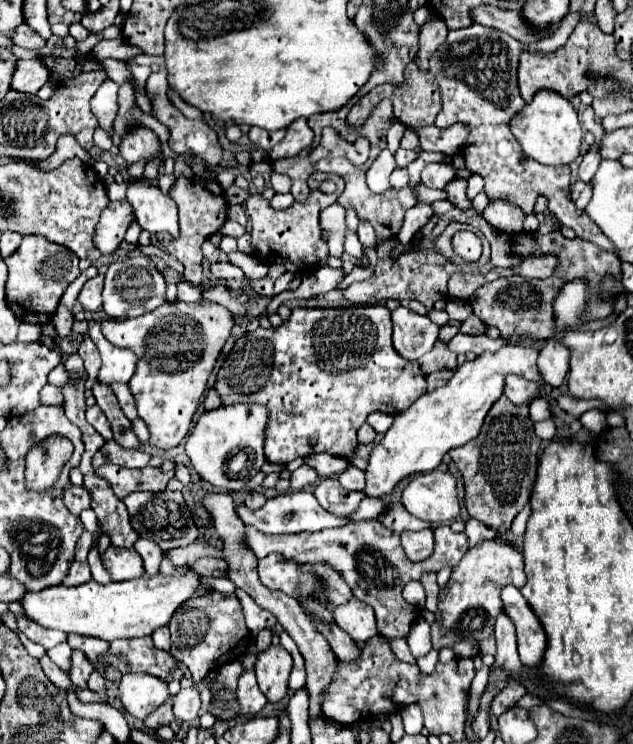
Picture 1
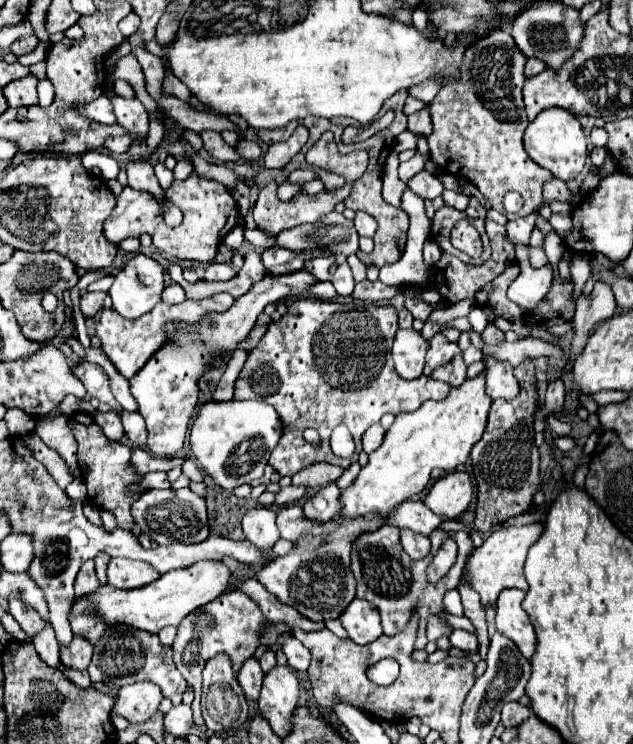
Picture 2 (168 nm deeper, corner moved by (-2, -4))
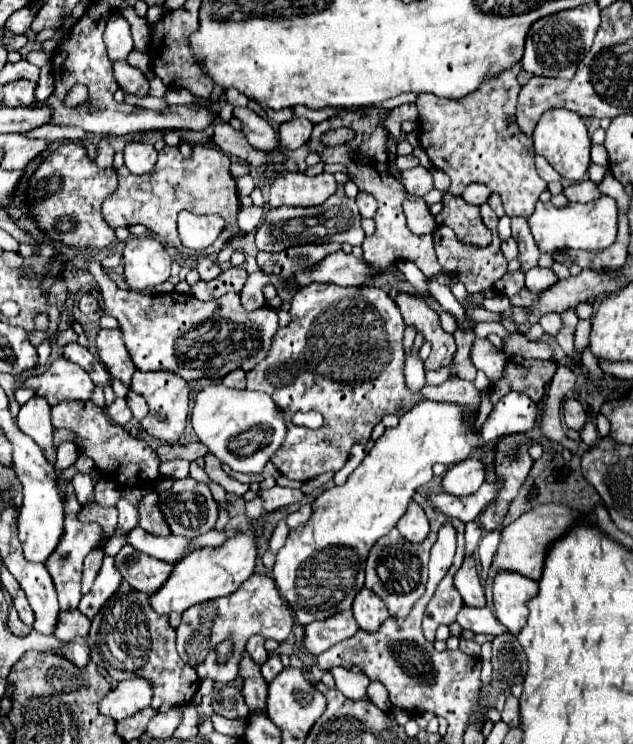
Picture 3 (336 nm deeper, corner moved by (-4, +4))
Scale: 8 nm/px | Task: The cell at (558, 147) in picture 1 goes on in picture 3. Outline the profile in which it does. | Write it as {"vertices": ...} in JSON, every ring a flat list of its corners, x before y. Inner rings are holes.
{"vertices":[[554,109,554,111,546,111,546,115,542,115,542,119,536,123,534,133,534,151,536,155,546,157,546,161,564,177,564,179,572,179,578,181,584,177,588,165,590,165,590,137,584,125,584,119,580,115,576,115,574,111,566,111,566,109]]}

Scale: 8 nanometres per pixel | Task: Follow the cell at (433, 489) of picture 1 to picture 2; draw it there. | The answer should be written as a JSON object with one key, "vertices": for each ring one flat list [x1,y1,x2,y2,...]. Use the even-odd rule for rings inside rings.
{"vertices":[[454,471,440,477,432,485,428,497,424,499,424,503,432,511,436,511,436,515,444,517,460,515,462,511,468,509,470,501,472,501,472,481,466,471]]}

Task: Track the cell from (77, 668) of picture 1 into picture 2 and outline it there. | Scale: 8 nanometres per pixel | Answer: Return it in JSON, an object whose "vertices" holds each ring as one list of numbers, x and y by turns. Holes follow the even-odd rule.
{"vertices":[[74,635,68,647,60,645,60,661,70,669,84,671,88,669,90,659,92,659,92,643,88,643,88,639,80,635]]}

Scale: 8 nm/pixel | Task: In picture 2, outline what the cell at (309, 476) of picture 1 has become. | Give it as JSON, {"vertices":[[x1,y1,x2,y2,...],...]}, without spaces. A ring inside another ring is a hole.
{"vertices":[[294,485,284,487,284,489,280,489,280,491,276,493,274,505,276,505,276,507,286,507,286,505,292,505,292,503,300,501,300,499,304,497,304,493,306,493,306,489,304,489,304,487,294,487]]}

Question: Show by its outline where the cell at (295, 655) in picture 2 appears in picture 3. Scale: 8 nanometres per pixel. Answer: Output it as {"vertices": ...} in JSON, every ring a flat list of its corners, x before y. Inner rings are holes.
{"vertices":[[342,611,338,615,332,615,330,619,322,619,306,625,302,645,308,653,320,655,332,645,352,637,356,631,358,631,358,625,352,617,352,611]]}

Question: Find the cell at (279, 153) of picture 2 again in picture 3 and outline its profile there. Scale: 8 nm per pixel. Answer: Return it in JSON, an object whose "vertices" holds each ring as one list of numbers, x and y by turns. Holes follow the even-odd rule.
{"vertices":[[290,119,282,123,278,129,278,137,280,137,278,151,294,151,302,147,310,137,312,127,314,125,308,119]]}

